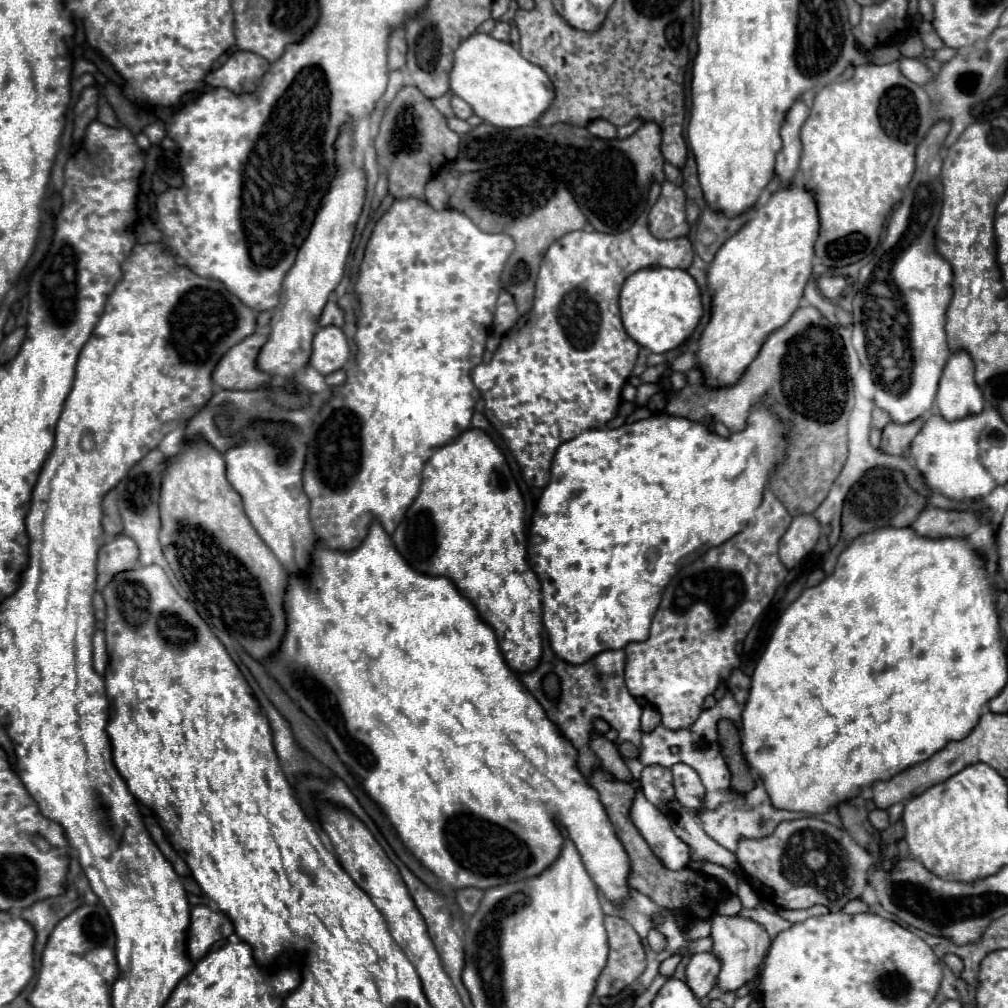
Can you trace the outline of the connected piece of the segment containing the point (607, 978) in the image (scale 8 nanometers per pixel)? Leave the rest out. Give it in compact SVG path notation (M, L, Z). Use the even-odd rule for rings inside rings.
M605 917L609 959L597 979L597 997L613 997L633 985L645 971L645 949L637 931L621 917Z

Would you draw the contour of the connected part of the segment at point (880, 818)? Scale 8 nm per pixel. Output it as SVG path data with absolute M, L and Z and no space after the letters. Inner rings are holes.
M873 809L869 813L869 821L871 825L877 829L877 831L885 831L889 827L889 817L887 817L887 811L881 811L881 809Z

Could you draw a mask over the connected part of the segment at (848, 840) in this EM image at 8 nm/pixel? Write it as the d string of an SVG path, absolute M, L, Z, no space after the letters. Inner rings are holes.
M803 817L797 821L783 821L775 833L763 839L743 839L737 849L739 865L745 873L747 883L765 903L775 903L781 909L807 909L811 905L843 907L847 901L857 899L867 889L867 875L873 867L873 859L867 849L857 845L849 833L839 827L833 827L815 817Z

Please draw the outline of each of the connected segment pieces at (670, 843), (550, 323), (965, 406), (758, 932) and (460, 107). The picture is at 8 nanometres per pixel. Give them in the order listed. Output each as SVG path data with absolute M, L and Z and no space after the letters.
M641 791L635 795L629 817L667 869L681 871L687 867L689 847L673 833L667 817L655 805L651 805Z
M646 210L633 227L623 233L573 231L555 241L541 261L531 313L523 315L503 337L489 363L481 363L471 371L471 379L485 399L485 415L505 437L527 485L543 489L549 483L551 459L561 443L587 429L603 429L617 417L621 389L629 379L639 353L639 345L627 335L619 315L619 291L623 281L645 267L687 269L693 261L693 245L689 237L669 241L653 237L647 227L647 215Z
M965 349L951 353L937 391L937 407L947 421L955 421L983 409L983 391L975 381L973 359Z
M715 915L711 925L711 937L713 937L713 953L721 959L721 973L717 977L717 985L723 991L737 991L745 981L753 979L759 973L759 965L763 963L769 947L771 937L757 925L757 921L749 921L745 917L723 917Z
M457 95L451 97L451 107L453 107L453 113L459 117L459 119L469 119L473 115L473 109Z

